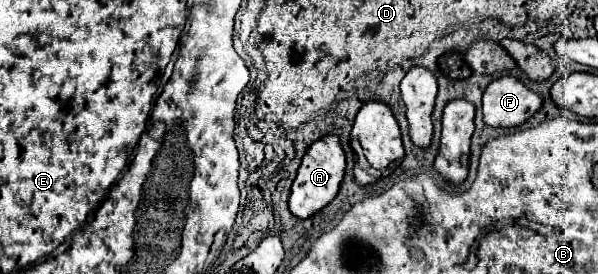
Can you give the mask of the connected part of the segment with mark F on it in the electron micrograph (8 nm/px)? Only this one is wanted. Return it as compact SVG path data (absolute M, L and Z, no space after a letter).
M518 77L494 79L482 97L484 123L492 127L518 127L542 107L542 97Z

